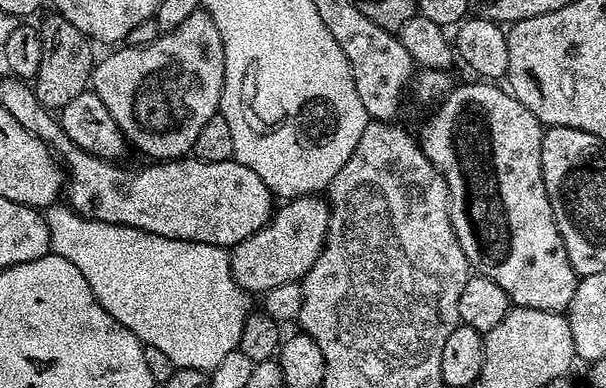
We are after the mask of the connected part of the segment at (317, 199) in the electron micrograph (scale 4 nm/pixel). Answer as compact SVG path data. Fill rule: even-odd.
M315 194L294 196L274 209L273 217L267 225L259 228L247 240L229 250L229 263L233 278L239 288L253 296L263 296L268 290L279 288L279 284L300 282L308 270L319 260L319 252L325 246L325 237L329 231L329 204L324 197Z

